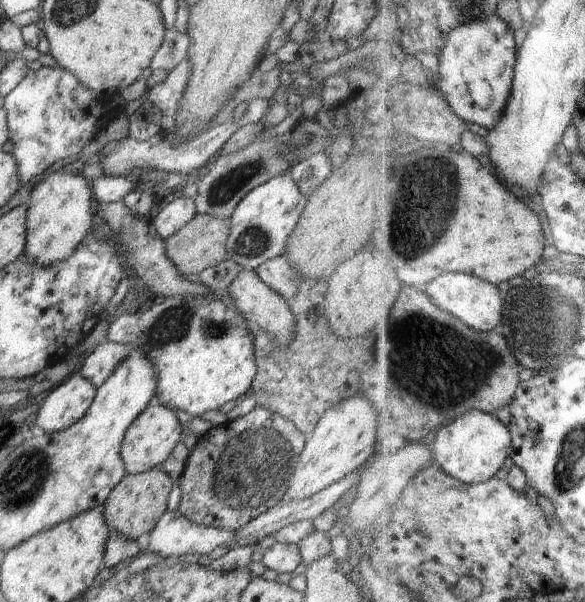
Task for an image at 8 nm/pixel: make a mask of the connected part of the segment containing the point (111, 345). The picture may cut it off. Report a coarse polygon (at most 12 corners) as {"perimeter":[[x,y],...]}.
{"perimeter":[[110,341],[83,356],[78,374],[99,389],[131,345]]}

